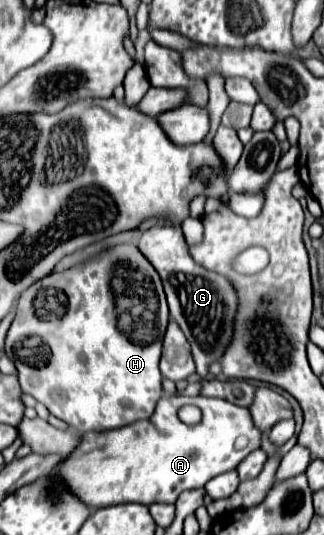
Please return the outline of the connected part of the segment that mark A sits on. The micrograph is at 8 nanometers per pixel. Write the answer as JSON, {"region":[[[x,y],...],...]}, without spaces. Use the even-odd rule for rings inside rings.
{"region":[[[162,396],[148,420],[134,422],[122,430],[104,434],[84,434],[78,448],[58,470],[66,486],[88,502],[90,508],[110,504],[174,504],[184,490],[204,488],[204,484],[228,470],[234,470],[250,452],[262,446],[262,432],[254,426],[248,408],[234,406],[222,398],[206,396]],[[194,404],[202,410],[202,420],[194,426],[180,422],[178,410]]]}

